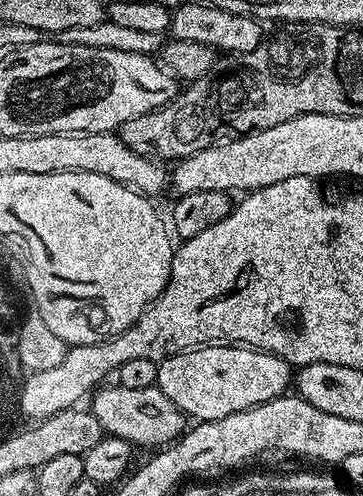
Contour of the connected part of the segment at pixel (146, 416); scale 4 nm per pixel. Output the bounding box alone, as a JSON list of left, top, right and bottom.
[93,386,184,449]

